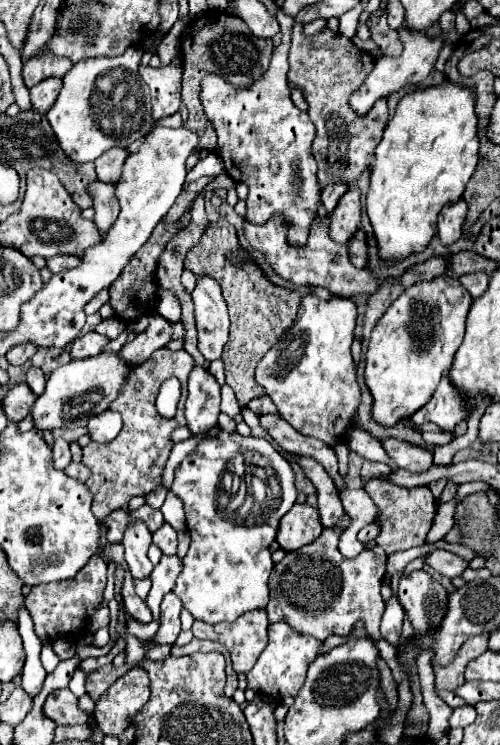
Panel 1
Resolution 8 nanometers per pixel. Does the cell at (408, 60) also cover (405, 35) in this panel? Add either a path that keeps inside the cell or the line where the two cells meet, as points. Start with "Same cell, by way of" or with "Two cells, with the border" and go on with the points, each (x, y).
Same cell, by way of (412, 49)

